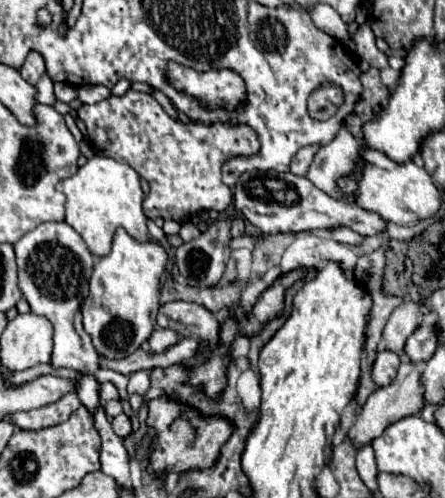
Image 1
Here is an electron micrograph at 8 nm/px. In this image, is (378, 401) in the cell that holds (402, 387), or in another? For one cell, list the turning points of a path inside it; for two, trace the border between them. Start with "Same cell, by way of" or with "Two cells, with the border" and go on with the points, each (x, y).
Same cell, by way of (393, 395)

